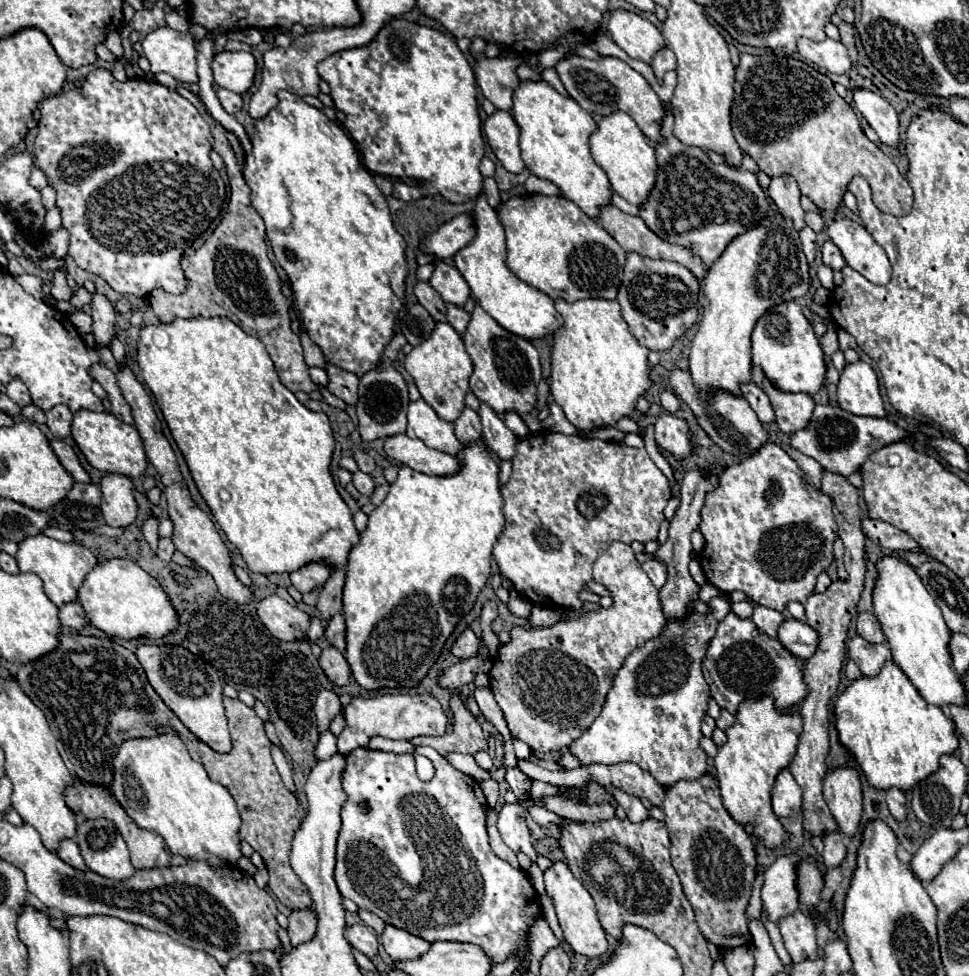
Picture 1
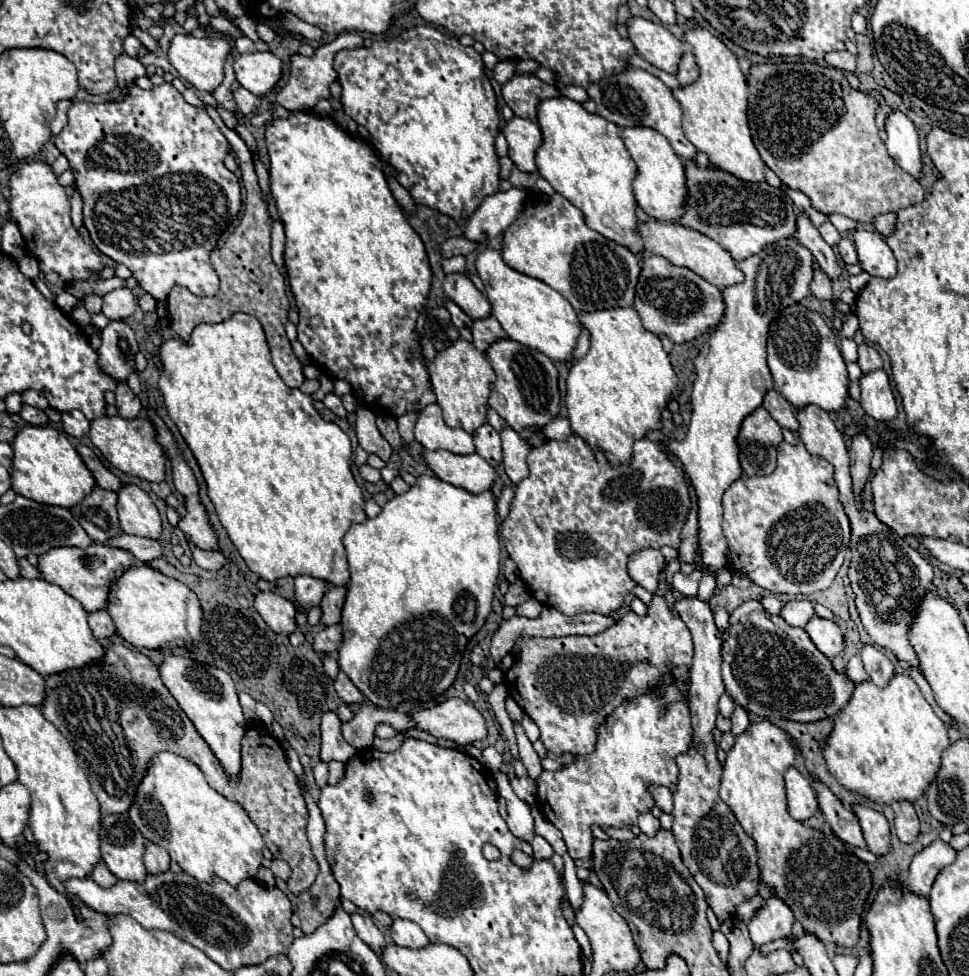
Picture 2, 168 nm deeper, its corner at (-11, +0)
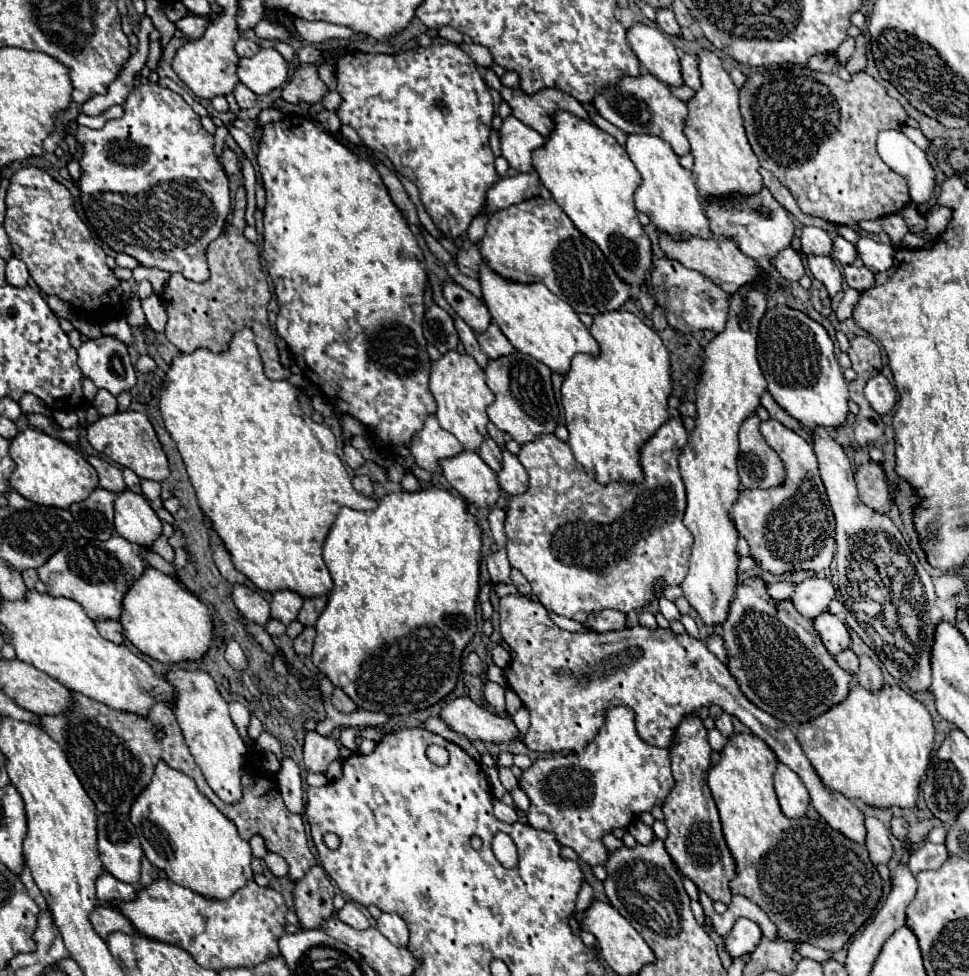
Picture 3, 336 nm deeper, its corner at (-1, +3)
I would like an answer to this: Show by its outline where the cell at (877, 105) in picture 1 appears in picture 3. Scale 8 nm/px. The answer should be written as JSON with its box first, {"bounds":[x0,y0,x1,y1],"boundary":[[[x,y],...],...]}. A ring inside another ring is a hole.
{"bounds":[877,130,937,204],"boundary":[[[899,130],[879,132],[877,150],[883,162],[907,180],[911,202],[915,204],[929,202],[929,198],[935,192],[937,178],[933,166],[929,164],[927,154]]]}

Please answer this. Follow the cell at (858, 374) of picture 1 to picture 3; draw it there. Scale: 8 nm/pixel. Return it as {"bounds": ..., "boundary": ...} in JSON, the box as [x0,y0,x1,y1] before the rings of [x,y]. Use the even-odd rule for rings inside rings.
{"bounds":[865,374,897,414],"boundary":[[[877,374],[875,378],[871,378],[865,386],[865,396],[871,404],[871,408],[877,414],[887,414],[893,410],[895,402],[897,402],[897,394],[893,390],[893,386],[889,384],[889,380],[883,374]]]}

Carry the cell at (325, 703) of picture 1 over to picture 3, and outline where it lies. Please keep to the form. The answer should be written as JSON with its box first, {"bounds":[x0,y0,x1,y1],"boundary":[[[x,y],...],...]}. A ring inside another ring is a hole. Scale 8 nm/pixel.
{"bounds":[303,732,341,772],"boundary":[[[307,732],[303,746],[303,760],[309,772],[325,772],[327,766],[337,758],[341,758],[339,748],[331,738],[319,736],[317,732]]]}

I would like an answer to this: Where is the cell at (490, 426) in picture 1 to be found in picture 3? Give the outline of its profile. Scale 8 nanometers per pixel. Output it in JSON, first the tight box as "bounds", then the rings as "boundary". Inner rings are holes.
{"bounds":[497,446,529,496],"boundary":[[[503,446],[503,470],[497,476],[499,476],[501,488],[509,496],[523,494],[527,490],[527,486],[529,486],[529,476],[525,472],[523,464],[519,462],[517,456],[513,456],[511,452],[507,452],[505,446]]]}

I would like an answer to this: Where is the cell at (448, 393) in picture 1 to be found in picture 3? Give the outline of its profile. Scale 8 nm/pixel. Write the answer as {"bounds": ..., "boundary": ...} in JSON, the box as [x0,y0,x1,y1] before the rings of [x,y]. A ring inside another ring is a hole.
{"bounds":[429,352,495,452],"boundary":[[[447,352],[441,360],[433,362],[431,366],[431,378],[429,388],[437,400],[437,420],[439,424],[457,436],[457,440],[465,446],[469,452],[477,452],[481,442],[487,438],[487,408],[493,404],[495,396],[485,384],[485,372],[477,366],[469,354],[459,352]]]}

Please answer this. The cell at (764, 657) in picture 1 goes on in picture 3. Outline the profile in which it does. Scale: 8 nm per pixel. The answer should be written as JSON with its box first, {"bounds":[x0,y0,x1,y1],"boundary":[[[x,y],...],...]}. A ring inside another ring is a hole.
{"bounds":[721,578,855,726],"boundary":[[[745,578],[737,586],[721,638],[729,654],[727,668],[745,696],[789,726],[809,722],[843,702],[855,680],[827,652],[813,620],[801,616],[791,600],[773,600],[761,578]]]}

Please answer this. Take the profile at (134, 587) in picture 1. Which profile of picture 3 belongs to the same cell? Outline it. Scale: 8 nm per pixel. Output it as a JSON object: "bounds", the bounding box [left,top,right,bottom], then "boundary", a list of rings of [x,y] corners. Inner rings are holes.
{"bounds":[119,568,213,664],"boundary":[[[155,568],[145,570],[145,574],[129,588],[119,622],[125,628],[125,638],[139,652],[163,664],[201,660],[213,640],[213,622],[207,606],[181,582]]]}

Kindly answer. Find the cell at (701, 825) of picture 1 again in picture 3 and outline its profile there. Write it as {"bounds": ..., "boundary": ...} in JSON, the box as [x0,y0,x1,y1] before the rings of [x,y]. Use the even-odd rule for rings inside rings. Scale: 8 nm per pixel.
{"bounds":[663,718,735,904],"boundary":[[[685,718],[677,728],[677,738],[671,746],[671,768],[675,786],[665,798],[663,814],[665,826],[669,828],[669,836],[665,840],[665,848],[673,858],[675,866],[697,884],[711,900],[721,900],[723,904],[731,904],[729,880],[733,880],[735,866],[729,848],[725,846],[725,838],[721,832],[719,810],[707,786],[707,770],[711,768],[711,746],[707,742],[707,730],[703,728],[699,718]]]}

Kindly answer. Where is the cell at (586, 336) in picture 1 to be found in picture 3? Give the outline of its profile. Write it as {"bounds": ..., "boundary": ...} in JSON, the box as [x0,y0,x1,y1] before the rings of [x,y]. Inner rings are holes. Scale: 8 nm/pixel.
{"bounds":[563,310,671,484],"boundary":[[[625,310],[597,314],[593,318],[591,336],[599,342],[599,356],[575,356],[571,370],[563,378],[563,408],[569,430],[569,446],[575,460],[585,468],[585,472],[599,484],[611,482],[643,482],[643,470],[639,464],[641,446],[659,430],[663,422],[669,420],[667,398],[671,394],[671,370],[669,352],[661,336],[643,324],[635,314]]]}

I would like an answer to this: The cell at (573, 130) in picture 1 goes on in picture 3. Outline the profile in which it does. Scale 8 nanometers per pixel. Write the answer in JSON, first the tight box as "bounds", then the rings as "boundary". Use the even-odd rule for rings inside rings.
{"bounds":[533,110,653,288],"boundary":[[[563,110],[553,120],[555,128],[545,146],[533,152],[533,166],[539,172],[541,184],[551,192],[575,228],[601,248],[615,274],[625,284],[639,288],[653,266],[651,240],[639,224],[633,204],[633,194],[641,186],[641,174],[627,150],[595,124]]]}

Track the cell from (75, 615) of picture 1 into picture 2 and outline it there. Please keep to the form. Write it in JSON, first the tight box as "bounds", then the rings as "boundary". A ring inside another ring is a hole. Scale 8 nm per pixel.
{"bounds":[87,609,115,639],"boundary":[[[105,609],[89,613],[87,621],[89,621],[89,627],[91,627],[91,631],[93,631],[93,635],[97,639],[107,639],[107,637],[111,637],[115,633],[113,621],[111,621],[111,617],[109,617],[109,613]]]}

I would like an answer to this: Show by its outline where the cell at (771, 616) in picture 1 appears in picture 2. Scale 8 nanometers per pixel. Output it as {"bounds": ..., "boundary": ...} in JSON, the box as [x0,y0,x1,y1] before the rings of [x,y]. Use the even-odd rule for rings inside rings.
{"bounds":[781,599,813,627],"boundary":[[[789,599],[781,609],[781,619],[791,627],[805,627],[813,617],[813,601],[807,599]]]}

